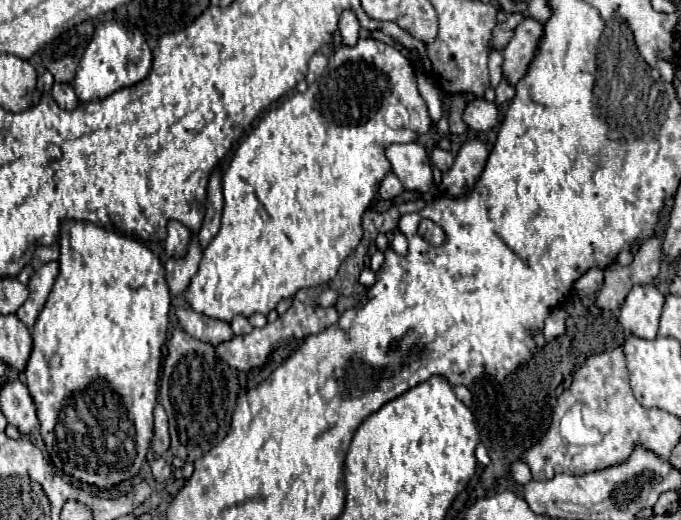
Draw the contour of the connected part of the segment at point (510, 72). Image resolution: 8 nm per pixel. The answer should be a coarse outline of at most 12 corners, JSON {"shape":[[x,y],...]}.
{"shape":[[530,16],[502,50],[504,76],[516,84],[544,34]]}

